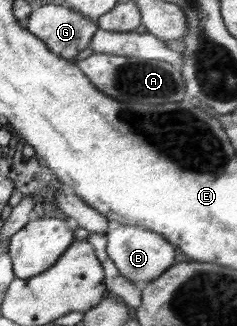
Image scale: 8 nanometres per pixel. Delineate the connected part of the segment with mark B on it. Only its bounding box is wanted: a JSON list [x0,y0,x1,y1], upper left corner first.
[106,224,177,286]

